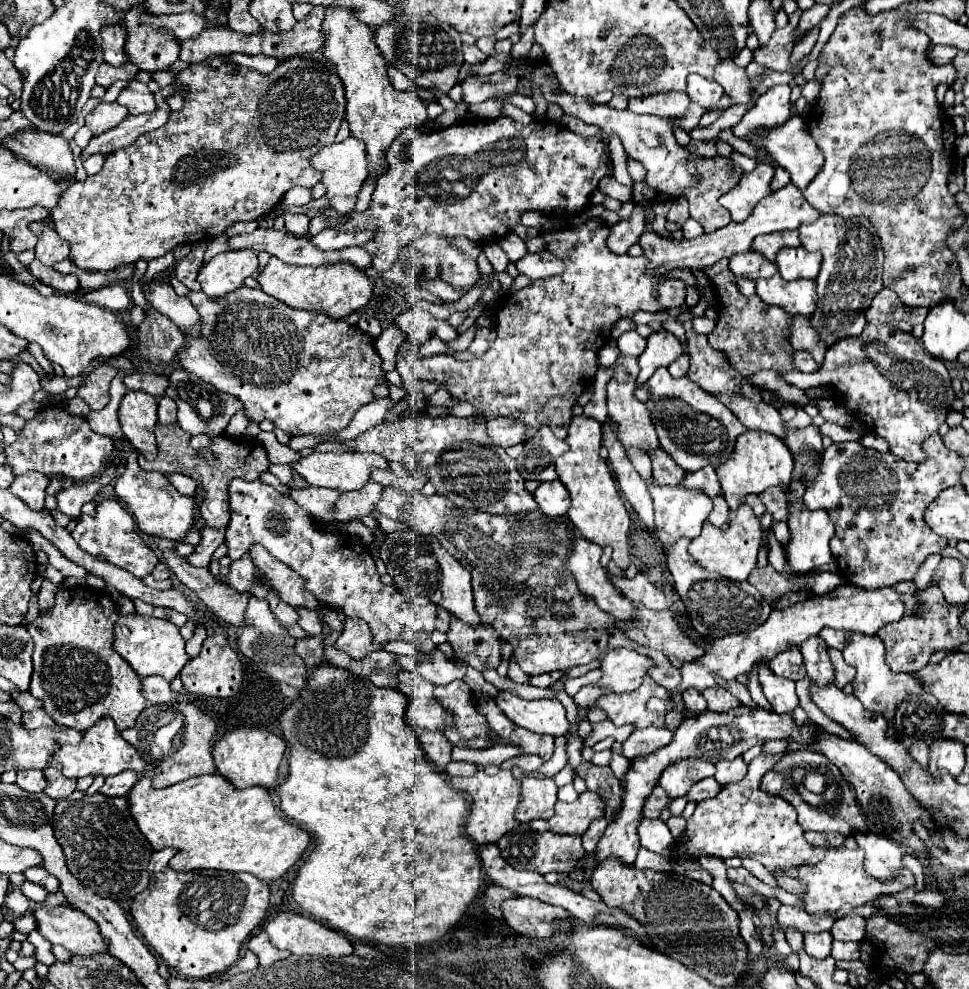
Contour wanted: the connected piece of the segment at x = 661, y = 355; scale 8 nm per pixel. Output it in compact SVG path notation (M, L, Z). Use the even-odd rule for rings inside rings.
M656 331L648 337L648 347L638 358L640 371L636 380L642 386L658 367L668 367L676 357L684 355L686 349L678 337L670 331Z

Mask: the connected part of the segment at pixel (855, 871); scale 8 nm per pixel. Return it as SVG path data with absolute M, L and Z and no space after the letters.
M828 849L824 861L820 861L818 865L800 865L796 869L788 869L790 877L796 877L800 881L804 881L808 885L804 899L804 909L812 915L826 915L826 913L834 913L836 909L840 909L842 905L864 905L868 901L874 901L880 895L888 895L890 893L890 881L880 881L872 875L866 875L864 869L864 851L862 849Z

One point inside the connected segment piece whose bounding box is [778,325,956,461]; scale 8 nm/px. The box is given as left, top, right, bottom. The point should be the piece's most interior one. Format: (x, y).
(885, 378)

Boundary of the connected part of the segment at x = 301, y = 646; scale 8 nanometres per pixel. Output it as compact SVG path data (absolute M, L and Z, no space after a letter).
M325 621L322 624L324 627L322 635L308 637L308 639L298 639L298 643L296 643L296 653L304 659L304 663L306 663L308 669L314 669L314 665L322 663L322 641L331 632L330 627Z

